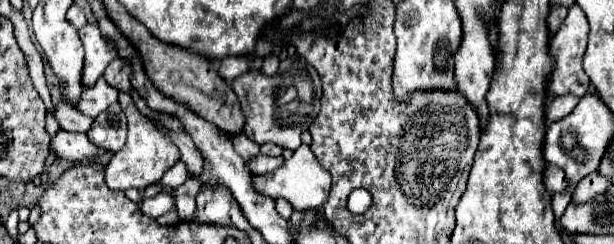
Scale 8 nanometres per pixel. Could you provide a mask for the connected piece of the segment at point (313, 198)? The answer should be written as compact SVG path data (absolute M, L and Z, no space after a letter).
M301 143L301 147L295 149L293 157L287 159L283 167L275 169L273 173L255 175L255 187L259 189L259 193L267 193L273 199L277 197L287 199L293 205L293 209L299 209L299 211L321 209L323 201L329 197L329 191L331 191L331 175L319 165L315 155L311 153L311 147Z

